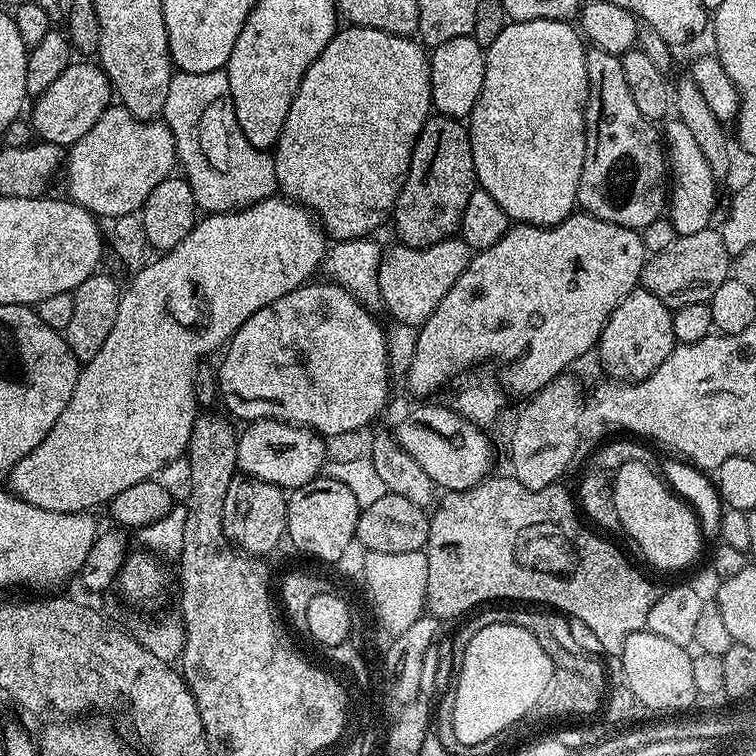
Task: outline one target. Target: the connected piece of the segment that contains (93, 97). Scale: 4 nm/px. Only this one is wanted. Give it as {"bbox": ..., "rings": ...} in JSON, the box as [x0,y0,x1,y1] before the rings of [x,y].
{"bbox":[30,62,114,146],"rings":[[[73,62],[68,65],[54,82],[50,82],[41,96],[35,97],[36,109],[30,117],[31,127],[35,135],[45,144],[58,144],[61,146],[71,146],[102,118],[102,114],[113,103],[114,93],[112,83],[109,82],[104,69],[92,62]]]}

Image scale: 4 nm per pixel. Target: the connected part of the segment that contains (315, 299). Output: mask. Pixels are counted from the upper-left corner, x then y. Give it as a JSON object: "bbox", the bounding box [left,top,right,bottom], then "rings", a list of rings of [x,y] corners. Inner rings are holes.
{"bbox":[218,282,390,437],"rings":[[[309,282],[296,288],[290,294],[278,298],[278,302],[270,302],[262,310],[258,310],[235,332],[223,349],[224,361],[218,364],[218,396],[224,404],[243,422],[253,420],[278,420],[281,424],[297,424],[300,428],[311,428],[321,437],[348,436],[351,432],[360,432],[367,424],[372,424],[380,416],[380,411],[388,404],[388,376],[390,377],[390,361],[388,358],[388,336],[384,328],[363,308],[361,301],[345,288],[331,282],[316,284]]]}

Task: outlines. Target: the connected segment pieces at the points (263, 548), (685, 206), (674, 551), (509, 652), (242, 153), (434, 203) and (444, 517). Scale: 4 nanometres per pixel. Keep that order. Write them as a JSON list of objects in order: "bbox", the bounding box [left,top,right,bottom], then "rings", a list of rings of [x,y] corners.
[{"bbox":[222,474,288,558],"rings":[[[237,474],[230,482],[230,490],[226,490],[226,506],[222,506],[222,526],[228,543],[241,553],[253,558],[267,557],[267,552],[274,551],[279,546],[280,539],[285,539],[288,530],[288,497],[285,489],[253,476]]]},{"bbox":[662,116,716,236],"rings":[[[675,116],[669,117],[662,126],[666,145],[670,195],[668,198],[668,219],[679,236],[696,234],[711,225],[711,218],[716,206],[716,177],[710,170],[706,156],[699,149],[698,142],[691,131]]]},{"bbox":[612,462,700,572],"rings":[[[626,462],[612,476],[613,504],[622,532],[656,568],[676,572],[696,560],[700,552],[700,524],[696,513],[665,483],[652,464]]]},{"bbox":[454,624,552,744],"rings":[[[513,624],[486,626],[474,633],[463,647],[464,657],[463,654],[459,657],[458,675],[454,680],[454,733],[458,736],[458,742],[464,744],[488,744],[499,732],[506,731],[528,711],[531,713],[535,709],[546,682],[550,680],[552,659],[548,656],[548,648],[534,638],[530,630],[522,630],[522,626]]]},{"bbox":[162,70,277,213],"rings":[[[221,70],[210,74],[177,71],[168,87],[162,120],[172,131],[176,159],[179,167],[184,167],[183,179],[188,181],[196,199],[196,207],[201,213],[243,210],[277,191],[275,159],[267,151],[250,146],[250,142],[246,142],[246,134],[242,134],[242,126],[238,126],[238,118],[234,114],[230,98],[227,71]]]},{"bbox":[394,115,478,248],"rings":[[[429,115],[415,142],[408,173],[394,209],[396,232],[400,235],[397,237],[411,248],[455,237],[460,231],[462,210],[466,210],[470,194],[478,188],[470,134],[459,119]]]},{"bbox":[426,474,658,656],"rings":[[[511,474],[500,476],[497,480],[492,479],[486,478],[482,483],[475,484],[474,487],[461,492],[445,491],[435,505],[435,508],[437,507],[436,513],[434,511],[431,513],[428,522],[428,543],[426,545],[428,553],[428,573],[426,574],[427,611],[435,616],[437,621],[444,622],[444,620],[454,619],[455,616],[461,615],[460,617],[463,617],[465,614],[471,613],[489,602],[528,602],[524,600],[533,600],[536,603],[533,605],[544,606],[540,604],[549,604],[552,610],[563,614],[565,617],[574,612],[577,616],[580,616],[580,619],[587,620],[589,627],[597,633],[595,643],[601,648],[602,653],[613,656],[616,650],[621,649],[624,645],[626,638],[630,638],[630,634],[641,631],[647,625],[648,611],[650,606],[654,606],[658,588],[655,588],[638,569],[632,568],[631,562],[610,541],[595,536],[591,532],[591,530],[593,531],[591,527],[588,527],[588,529],[580,525],[581,517],[578,515],[573,493],[571,491],[568,493],[563,488],[563,483],[557,482],[546,486],[542,490],[526,490],[526,486],[522,486],[522,482],[518,482],[516,477]]]}]

